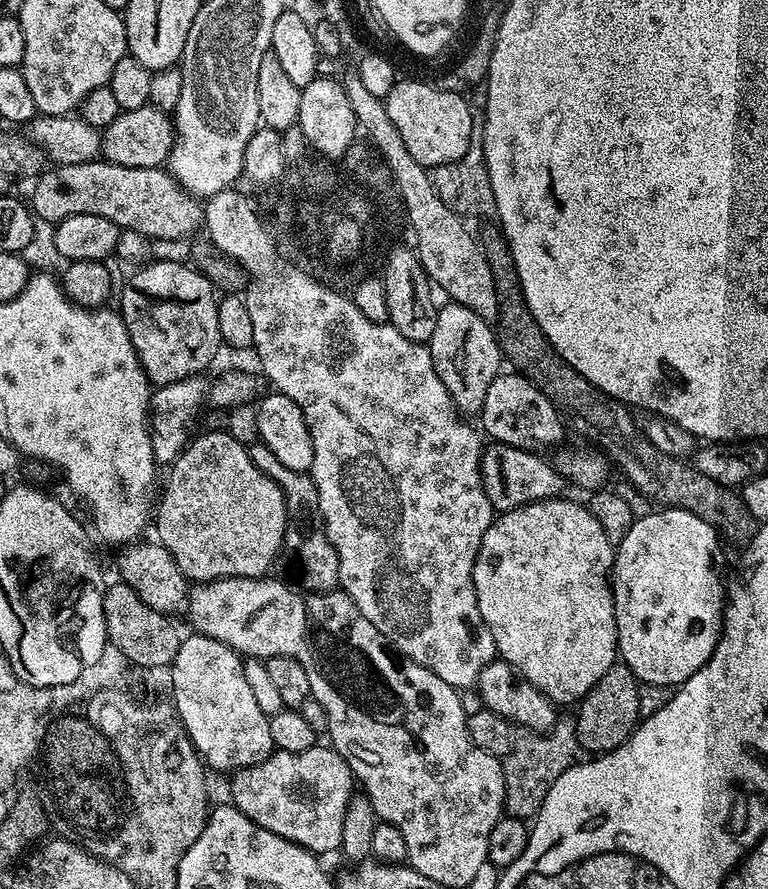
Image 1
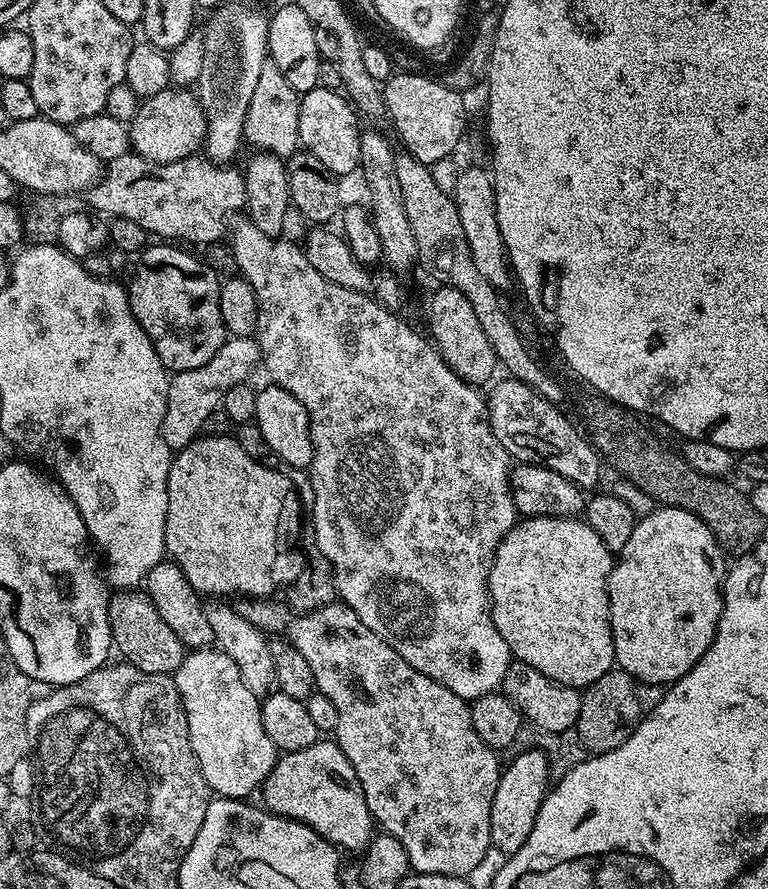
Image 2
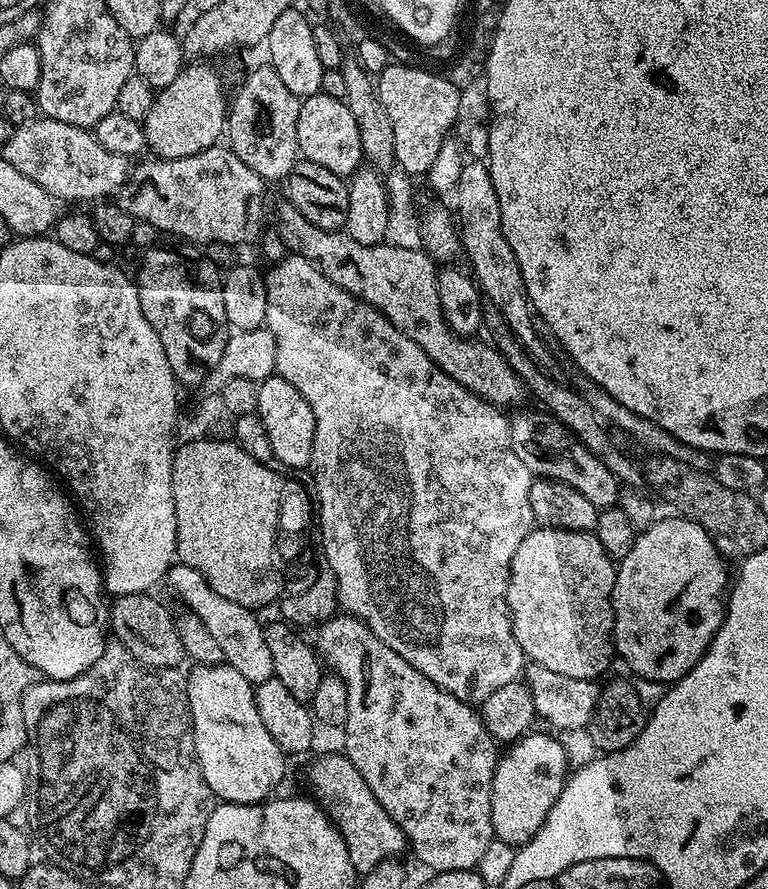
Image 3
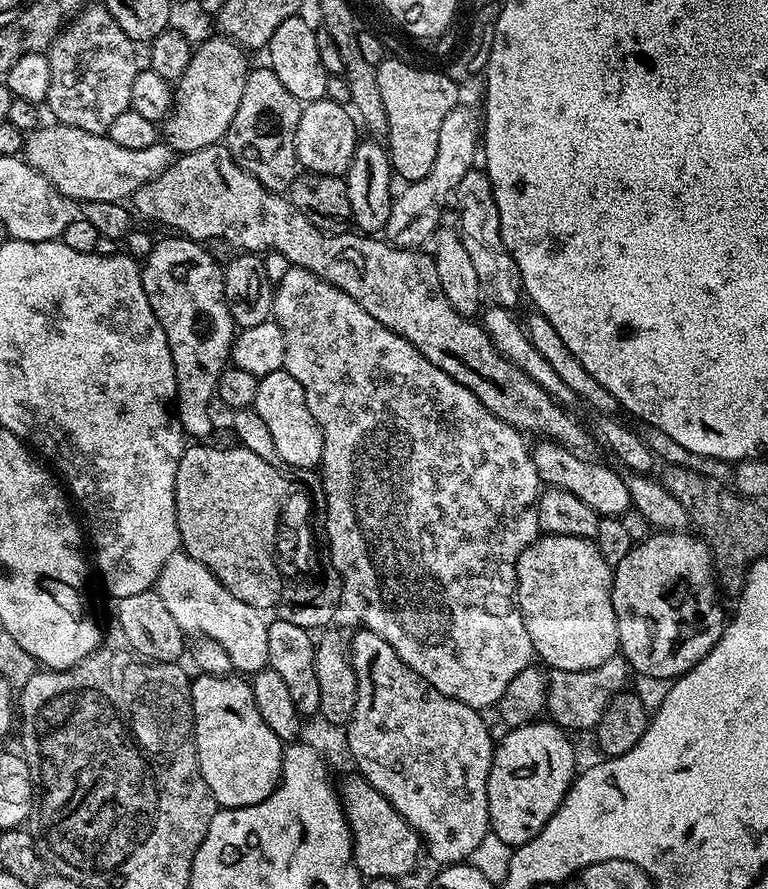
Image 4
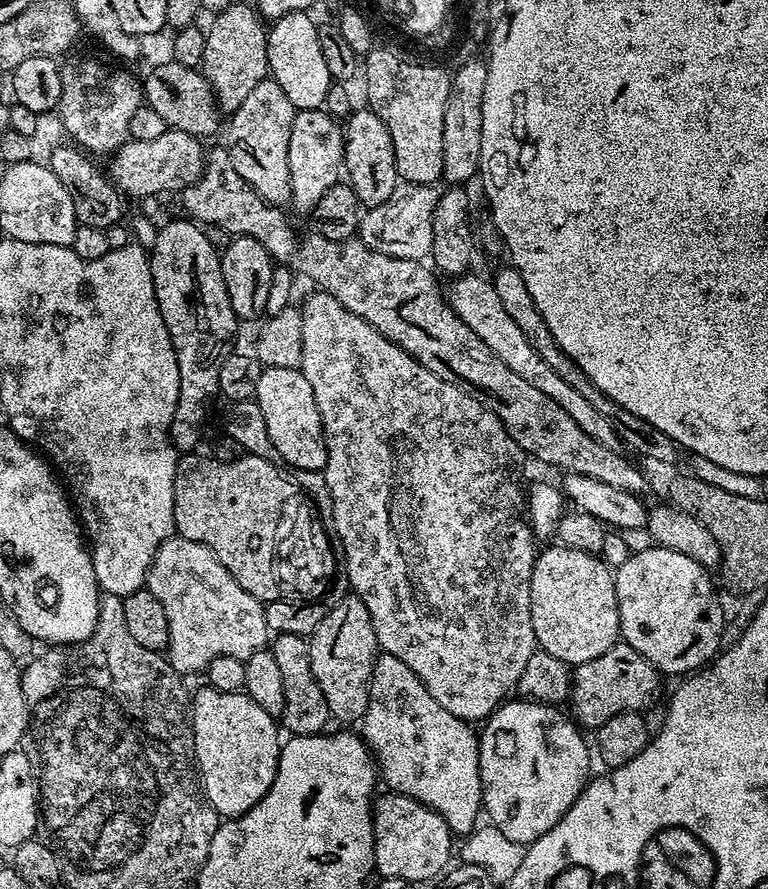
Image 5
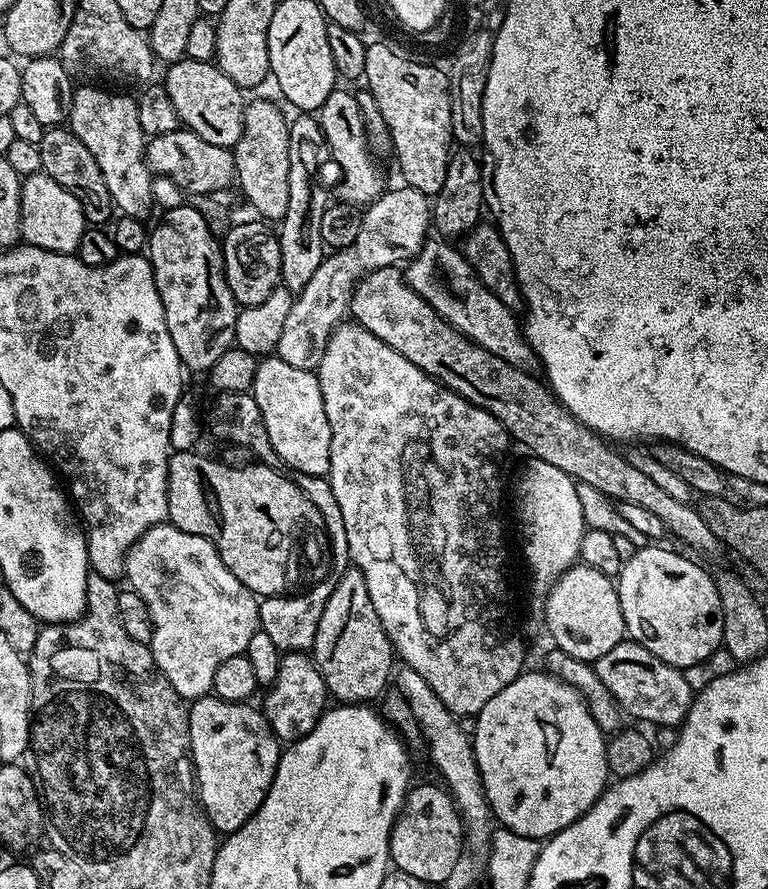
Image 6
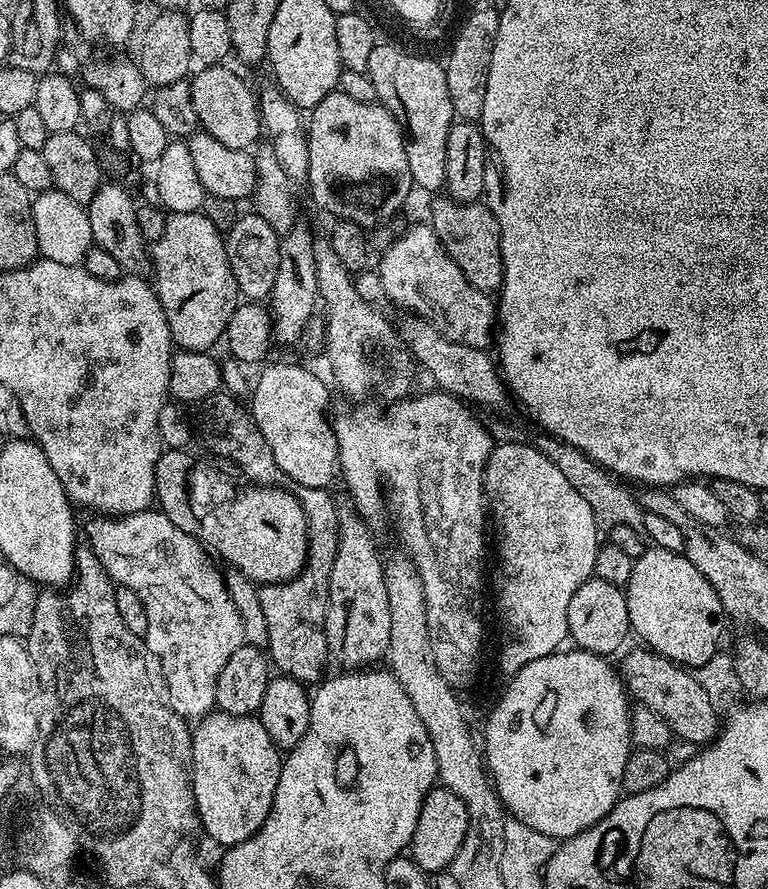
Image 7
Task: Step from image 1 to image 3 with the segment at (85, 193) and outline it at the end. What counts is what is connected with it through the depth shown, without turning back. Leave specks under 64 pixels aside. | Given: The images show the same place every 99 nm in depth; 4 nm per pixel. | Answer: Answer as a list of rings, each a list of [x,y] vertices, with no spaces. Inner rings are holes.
[[[213,146],[202,150],[198,154],[190,154],[186,158],[174,158],[173,160],[161,160],[159,158],[148,158],[145,164],[140,164],[129,171],[127,179],[121,185],[120,191],[115,193],[115,203],[120,205],[122,210],[126,210],[126,214],[130,214],[141,225],[149,224],[152,228],[157,228],[160,232],[169,232],[172,236],[181,236],[184,240],[189,240],[192,244],[203,246],[205,244],[213,244],[214,242],[226,242],[233,246],[241,246],[247,240],[254,241],[261,235],[262,227],[260,223],[264,220],[264,187],[265,181],[254,170],[250,170],[250,166],[246,166],[246,162],[242,162],[242,158],[238,158],[231,150],[224,146]]]

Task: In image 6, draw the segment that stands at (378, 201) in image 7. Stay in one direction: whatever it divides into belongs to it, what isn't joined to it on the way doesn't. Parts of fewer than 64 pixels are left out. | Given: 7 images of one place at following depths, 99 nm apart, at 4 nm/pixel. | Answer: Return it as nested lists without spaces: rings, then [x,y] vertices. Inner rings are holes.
[[[344,86],[337,87],[335,92],[328,95],[326,102],[322,102],[318,119],[327,155],[329,152],[333,162],[340,167],[340,185],[336,188],[335,199],[339,203],[353,206],[367,206],[377,200],[385,192],[386,183],[375,158],[371,156],[373,153],[368,144],[367,128],[355,95],[351,91],[348,93]]]

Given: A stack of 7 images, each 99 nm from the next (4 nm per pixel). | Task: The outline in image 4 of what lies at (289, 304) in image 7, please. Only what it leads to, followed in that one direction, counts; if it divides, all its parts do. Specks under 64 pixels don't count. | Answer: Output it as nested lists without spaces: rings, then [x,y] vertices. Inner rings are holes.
[[[327,98],[307,101],[301,107],[298,134],[294,138],[297,165],[304,172],[343,177],[351,164],[351,159],[354,158],[358,143],[356,128],[358,132],[357,121],[345,105]]]

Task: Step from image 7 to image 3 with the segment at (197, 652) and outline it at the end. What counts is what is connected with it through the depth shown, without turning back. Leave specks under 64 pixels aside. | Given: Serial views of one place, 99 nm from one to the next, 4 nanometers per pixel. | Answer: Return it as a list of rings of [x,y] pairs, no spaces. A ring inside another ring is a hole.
[[[179,562],[173,563],[169,568],[166,584],[188,603],[185,604],[187,611],[198,614],[198,618],[206,622],[206,630],[210,630],[210,634],[214,634],[214,642],[222,646],[225,661],[231,664],[234,670],[238,670],[242,678],[246,678],[254,686],[273,679],[274,661],[270,659],[270,650],[266,646],[264,624],[256,621],[257,613],[253,609],[238,606],[238,602],[222,598],[222,594],[214,594],[214,590],[210,590],[206,578],[202,578],[198,570]]]

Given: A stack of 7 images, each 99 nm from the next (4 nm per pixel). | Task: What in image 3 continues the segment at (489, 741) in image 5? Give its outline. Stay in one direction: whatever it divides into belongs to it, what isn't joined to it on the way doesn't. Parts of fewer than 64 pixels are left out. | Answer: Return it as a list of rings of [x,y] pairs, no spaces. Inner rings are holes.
[[[529,731],[511,745],[508,753],[496,762],[496,773],[492,783],[490,818],[492,835],[497,840],[513,846],[530,842],[534,834],[546,822],[558,794],[562,794],[564,782],[569,775],[568,756],[564,748],[547,731]]]

